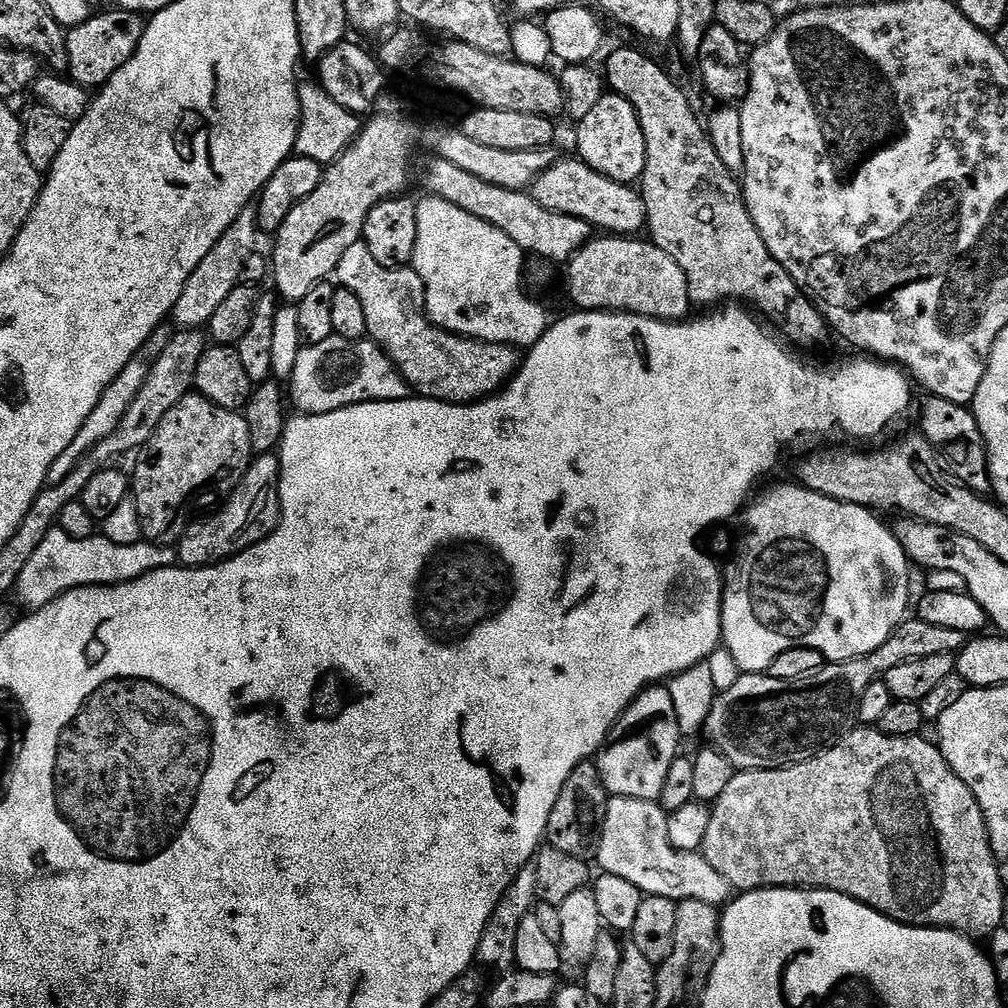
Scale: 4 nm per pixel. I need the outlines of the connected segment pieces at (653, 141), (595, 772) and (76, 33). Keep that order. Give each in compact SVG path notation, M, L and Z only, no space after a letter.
M616 48L608 56L606 84L615 95L626 98L636 108L636 113L640 119L640 125L642 126L642 134L646 138L646 170L642 177L642 185L644 184L644 188L642 187L642 195L644 198L644 205L646 206L646 214L648 215L646 232L650 237L651 243L657 244L662 250L666 250L666 254L670 254L670 258L674 258L674 262L678 262L678 266L682 266L682 274L686 274L686 282L688 283L690 298L692 299L693 305L716 304L719 300L728 300L724 302L747 302L753 309L761 308L761 310L781 328L779 331L783 333L789 341L801 340L802 343L809 344L812 348L818 347L819 344L826 343L828 336L830 337L830 325L828 321L825 320L824 315L820 313L819 308L809 300L808 295L796 285L794 278L790 278L790 274L774 258L774 254L770 254L770 250L766 250L766 242L762 242L762 234L758 234L758 230L754 226L754 222L748 213L741 181L724 165L722 158L718 158L718 150L714 150L714 146L712 145L705 125L702 123L702 120L696 117L696 112L692 109L692 104L688 101L687 94L668 77L667 70L664 69L662 65L655 64L646 53L639 52L636 48Z
M592 762L580 764L570 774L570 778L566 778L566 786L562 786L562 794L558 794L554 810L550 810L547 843L553 848L562 850L562 854L587 857L600 839L600 830L604 826L604 815L609 799L610 795L604 788L597 765Z
M104 10L97 11L96 15L90 17L86 22L67 29L67 75L75 84L81 84L83 88L89 90L99 89L118 70L122 70L122 66L126 66L126 62L130 62L130 58L138 50L138 42L142 42L142 34L144 33L144 25L146 23L145 17L139 12L111 11L112 12L104 12Z

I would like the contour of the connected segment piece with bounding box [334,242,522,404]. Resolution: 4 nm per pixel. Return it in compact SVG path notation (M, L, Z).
M363 244L350 246L338 262L334 280L339 287L358 294L362 301L362 310L366 314L368 336L383 348L396 369L403 374L409 389L417 397L425 400L444 400L448 404L471 404L500 391L520 366L521 353L510 344L488 344L485 340L472 340L469 336L460 336L457 332L447 332L432 323L424 307L424 283L415 268L387 268L378 266L374 254Z

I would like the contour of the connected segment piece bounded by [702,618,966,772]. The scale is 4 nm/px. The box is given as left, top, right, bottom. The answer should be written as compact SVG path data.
M908 618L892 631L891 638L882 642L878 650L856 660L825 663L823 668L801 680L779 680L767 674L742 674L730 690L719 693L713 699L710 712L704 720L703 735L708 735L707 743L720 751L737 770L757 772L763 768L784 768L788 764L806 762L817 752L831 748L849 731L862 690L866 690L866 686L870 686L886 670L894 670L894 666L907 660L930 658L934 654L947 652L955 654L965 643L966 636L963 632L946 630L946 626L930 626L930 622L919 618Z

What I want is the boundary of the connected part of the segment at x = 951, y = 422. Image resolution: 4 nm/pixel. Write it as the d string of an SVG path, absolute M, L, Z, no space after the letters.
M925 395L920 408L919 431L923 439L931 442L942 457L943 463L954 473L960 483L981 494L992 492L992 479L988 473L988 451L982 438L982 430L967 404L946 402L946 398Z

